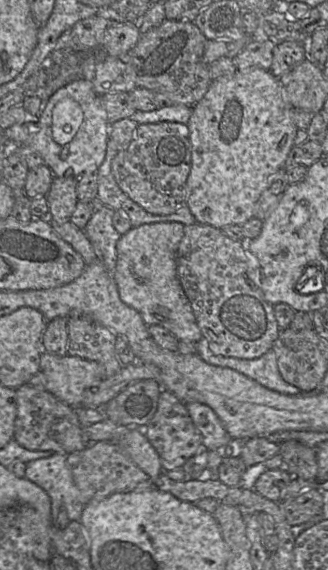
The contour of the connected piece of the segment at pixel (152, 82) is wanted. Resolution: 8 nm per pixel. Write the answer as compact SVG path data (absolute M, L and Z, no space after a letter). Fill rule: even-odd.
M164 19L159 26L141 34L136 45L128 52L133 61L137 87L162 94L165 96L166 106L184 104L194 107L205 96L213 81L210 76L210 64L204 61L207 41L195 23L190 21Z

